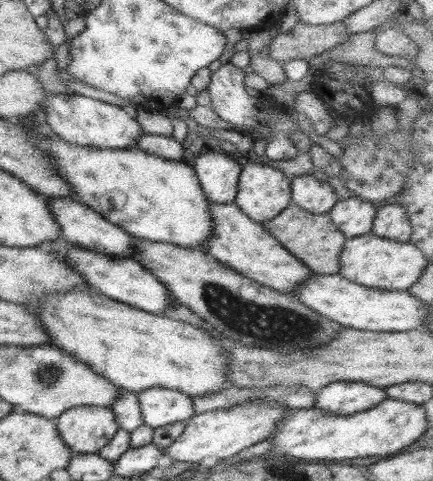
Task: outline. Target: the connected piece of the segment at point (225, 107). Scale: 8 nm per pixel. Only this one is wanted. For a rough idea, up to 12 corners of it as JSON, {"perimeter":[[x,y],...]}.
{"perimeter":[[230,61],[212,71],[210,109],[252,139],[265,158],[299,154],[295,107],[245,88],[248,70]]}

